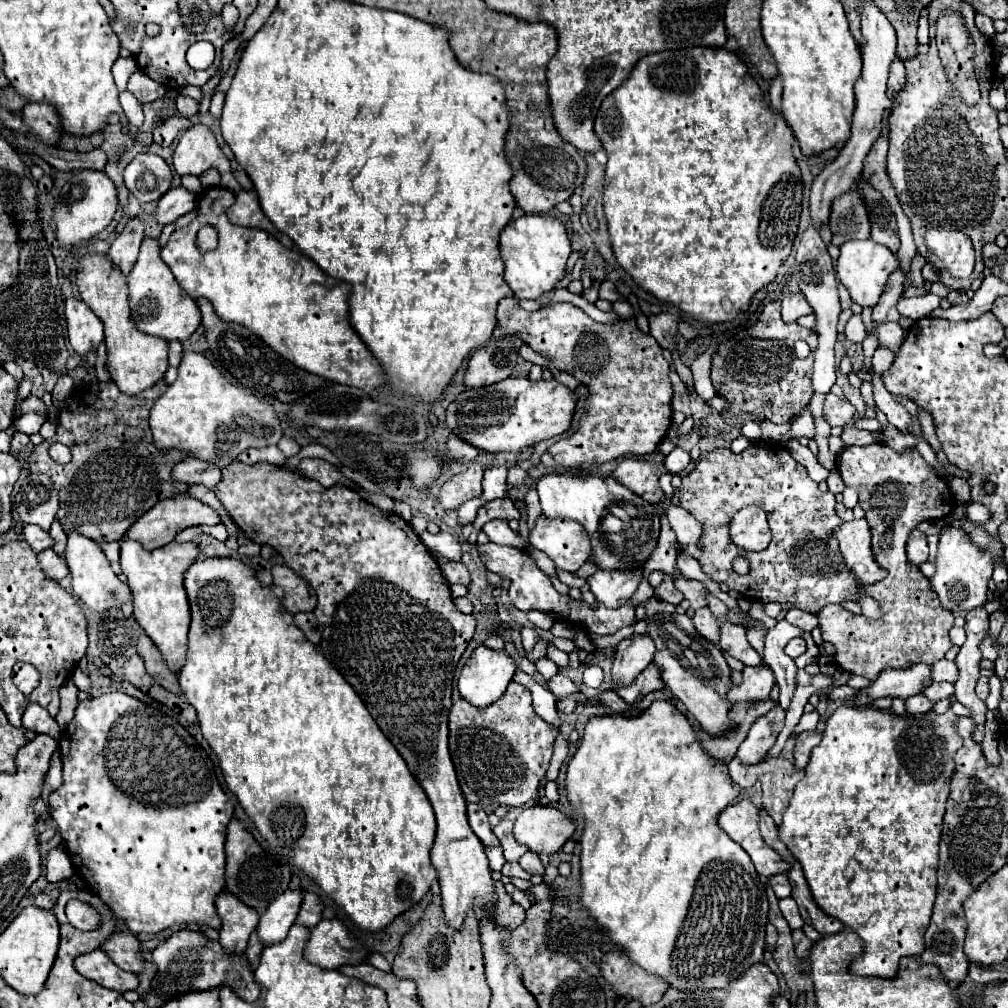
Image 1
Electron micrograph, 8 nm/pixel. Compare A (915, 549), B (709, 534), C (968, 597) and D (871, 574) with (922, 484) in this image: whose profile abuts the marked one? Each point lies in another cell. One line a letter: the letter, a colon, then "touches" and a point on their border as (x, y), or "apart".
A: touches (906, 552)
B: touches (827, 605)
C: touches (939, 599)
D: touches (872, 555)

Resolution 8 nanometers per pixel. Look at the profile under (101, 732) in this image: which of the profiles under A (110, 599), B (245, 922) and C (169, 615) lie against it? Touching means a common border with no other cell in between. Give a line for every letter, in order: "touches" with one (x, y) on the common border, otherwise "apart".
A: apart
B: touches (216, 909)
C: apart

